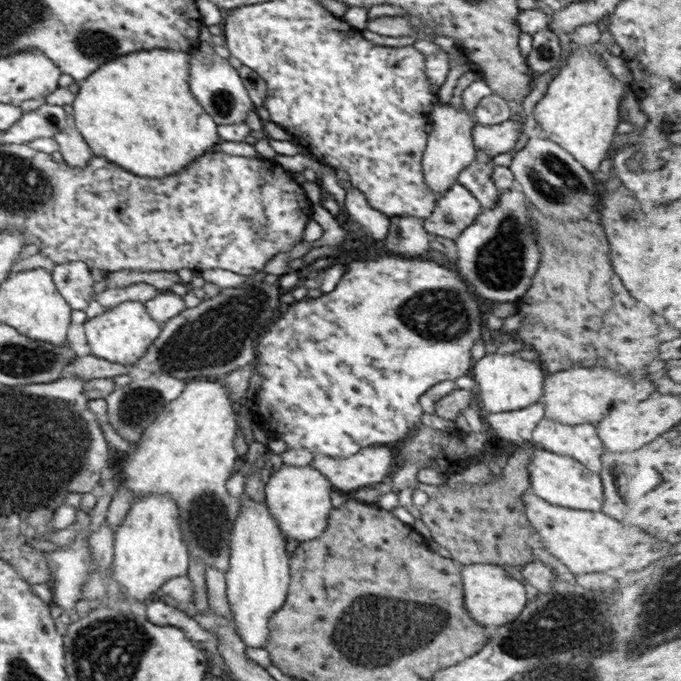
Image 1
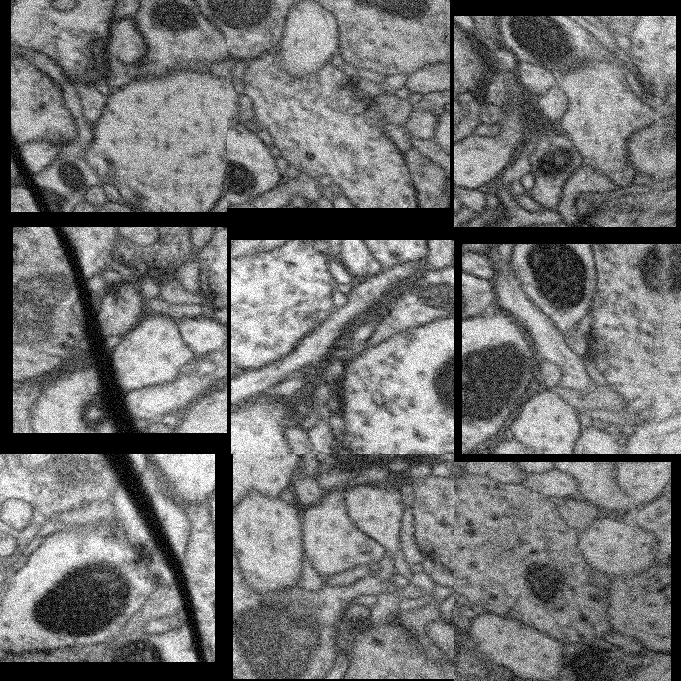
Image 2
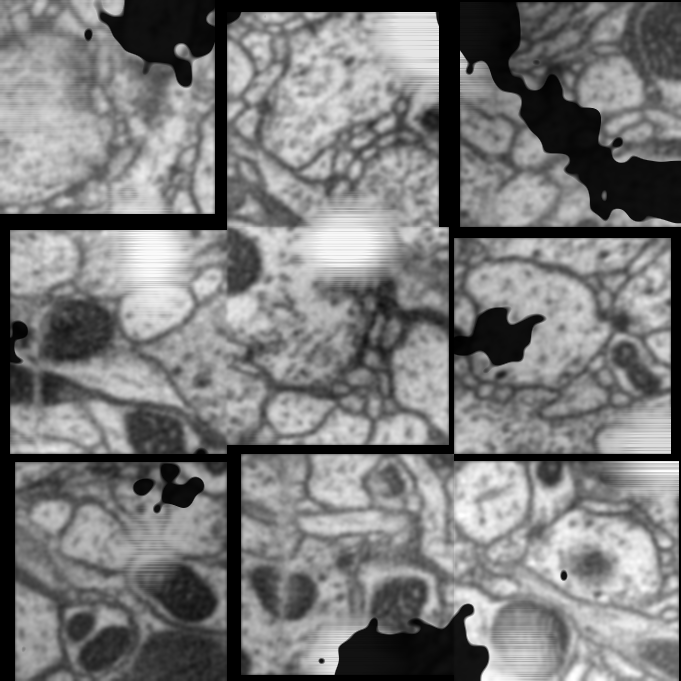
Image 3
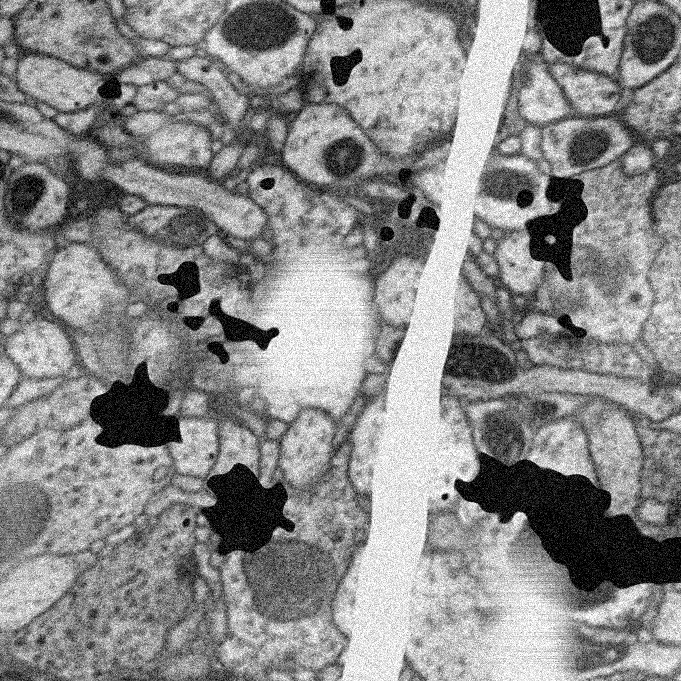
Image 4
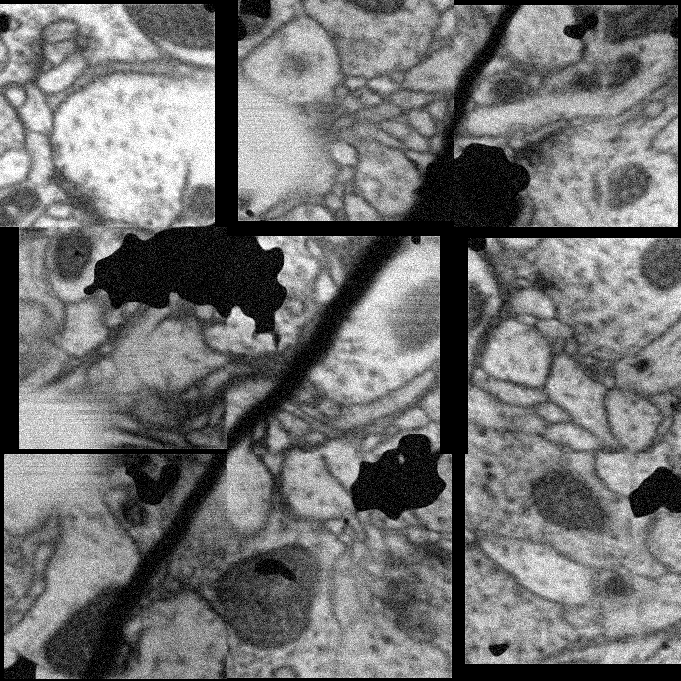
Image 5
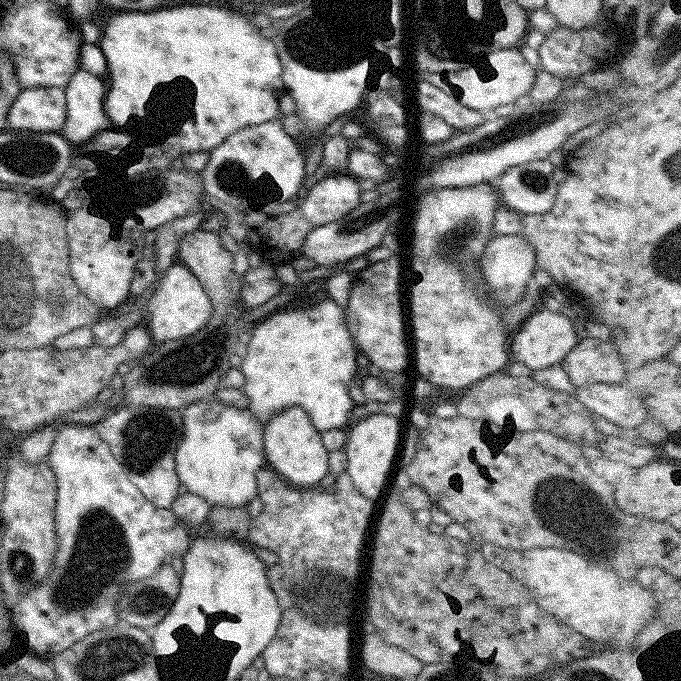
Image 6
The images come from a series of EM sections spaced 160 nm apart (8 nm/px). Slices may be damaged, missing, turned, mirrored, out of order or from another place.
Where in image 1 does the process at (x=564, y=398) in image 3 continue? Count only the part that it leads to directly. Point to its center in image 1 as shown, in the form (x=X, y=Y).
(x=69, y=145)

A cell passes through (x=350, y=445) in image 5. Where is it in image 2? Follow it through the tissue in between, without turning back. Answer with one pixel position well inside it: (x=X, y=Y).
(x=377, y=513)

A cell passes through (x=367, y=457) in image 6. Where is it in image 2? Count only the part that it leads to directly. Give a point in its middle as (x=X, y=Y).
(x=333, y=544)

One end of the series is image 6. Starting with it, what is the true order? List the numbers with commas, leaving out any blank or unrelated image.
6, 4, 5, 2, 3, 1

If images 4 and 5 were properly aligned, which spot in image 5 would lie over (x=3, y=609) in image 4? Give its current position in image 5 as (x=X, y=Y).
(x=591, y=582)

